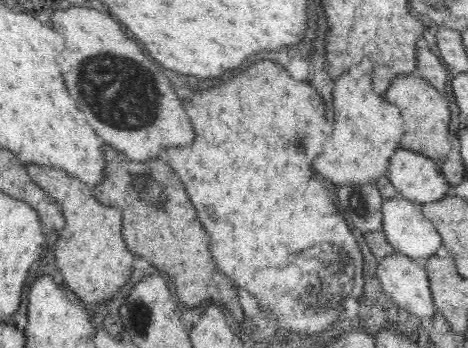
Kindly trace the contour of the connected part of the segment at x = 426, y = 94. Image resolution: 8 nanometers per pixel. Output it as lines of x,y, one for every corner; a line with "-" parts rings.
416,72
396,75
385,93
385,99
400,109
404,118
404,135
400,141
404,149
412,149
426,157
433,157
440,165
452,145
450,144
450,101

